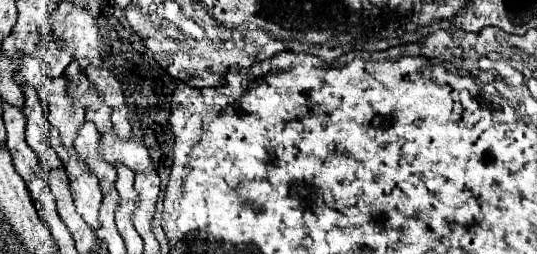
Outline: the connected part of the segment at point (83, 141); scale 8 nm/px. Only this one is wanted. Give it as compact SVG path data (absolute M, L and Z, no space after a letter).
M86 121L80 127L80 133L74 141L74 149L76 153L82 157L82 161L90 167L90 171L98 177L106 175L106 171L110 169L110 165L106 161L102 161L102 153L100 153L100 139L102 135L98 133L98 129L94 127L94 123Z

